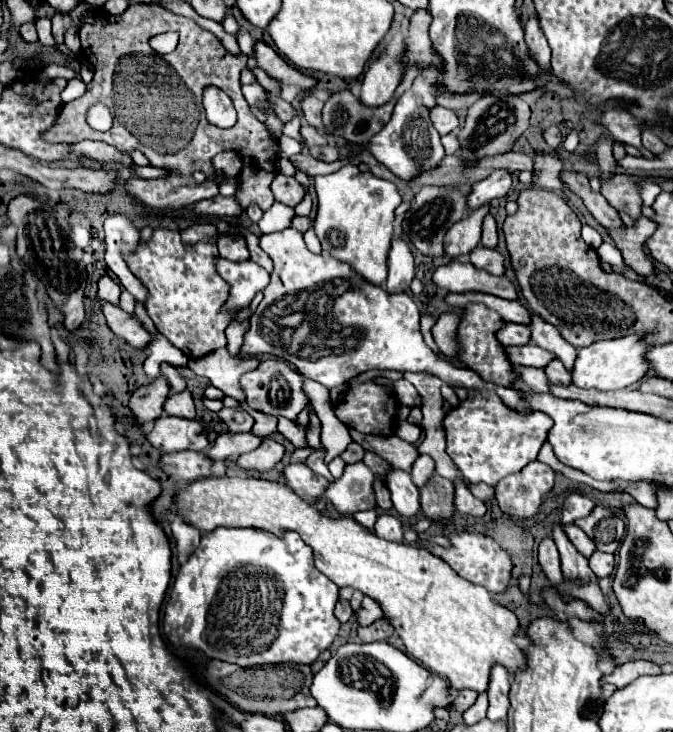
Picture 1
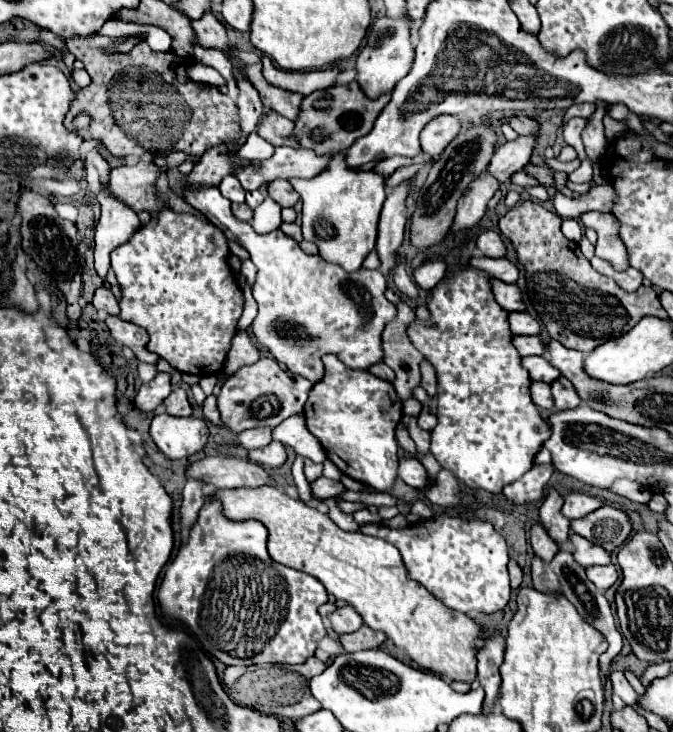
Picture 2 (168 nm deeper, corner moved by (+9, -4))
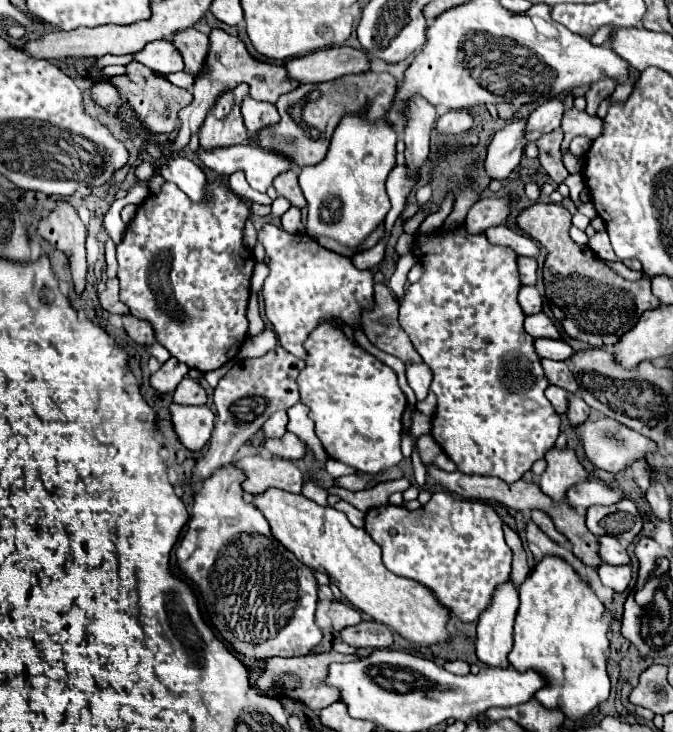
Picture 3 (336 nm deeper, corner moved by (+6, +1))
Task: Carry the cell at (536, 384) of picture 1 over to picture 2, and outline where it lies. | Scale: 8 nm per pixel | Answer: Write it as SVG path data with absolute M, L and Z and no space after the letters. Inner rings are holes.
M532 383L532 399L540 409L552 409L554 407L554 399L552 399L552 391L550 385L546 383Z

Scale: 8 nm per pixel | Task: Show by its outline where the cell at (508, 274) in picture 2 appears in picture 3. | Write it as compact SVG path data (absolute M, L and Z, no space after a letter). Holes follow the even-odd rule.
M519 256L519 258L517 258L517 266L519 266L519 278L521 278L521 284L535 284L537 262L535 262L533 258Z

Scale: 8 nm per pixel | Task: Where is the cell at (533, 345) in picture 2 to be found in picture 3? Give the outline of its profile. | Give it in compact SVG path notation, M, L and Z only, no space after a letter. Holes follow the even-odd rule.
M537 338L533 346L541 358L551 358L551 360L567 360L573 352L567 342L551 340L551 338Z

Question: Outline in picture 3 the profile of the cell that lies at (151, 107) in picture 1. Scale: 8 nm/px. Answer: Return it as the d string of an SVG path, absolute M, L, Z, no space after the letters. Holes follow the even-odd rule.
M133 60L127 66L127 72L121 76L113 76L109 78L109 84L113 84L119 92L119 96L123 98L123 102L133 110L135 118L151 132L151 134L159 134L159 130L163 130L165 134L171 134L175 130L179 130L181 122L179 122L179 110L189 106L193 102L193 94L189 90L177 88L173 86L165 76L157 74L155 70L143 66L141 62Z

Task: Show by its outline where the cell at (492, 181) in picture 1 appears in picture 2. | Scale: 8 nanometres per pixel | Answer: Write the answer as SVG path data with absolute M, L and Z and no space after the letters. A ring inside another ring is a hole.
M520 135L514 141L506 141L504 145L496 149L488 165L488 171L500 183L504 183L506 179L510 179L510 175L514 175L518 169L522 169L530 161L536 143L538 143L538 137L524 137L524 135Z

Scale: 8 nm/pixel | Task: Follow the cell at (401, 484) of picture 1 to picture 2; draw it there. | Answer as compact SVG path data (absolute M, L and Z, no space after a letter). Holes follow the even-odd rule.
M322 355L324 363L324 377L310 389L310 397L304 405L306 427L308 431L320 441L322 449L326 451L328 459L348 477L370 485L378 491L388 491L398 475L398 443L394 437L396 425L402 419L402 399L394 393L394 385L372 375L368 369L350 369L342 365L338 357Z

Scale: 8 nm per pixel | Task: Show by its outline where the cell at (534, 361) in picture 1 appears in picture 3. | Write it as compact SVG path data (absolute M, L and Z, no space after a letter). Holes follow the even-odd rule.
M541 360L541 366L545 370L545 376L549 380L549 384L555 384L559 388L565 388L567 392L575 394L577 392L577 382L567 366L567 362L555 362L555 360Z

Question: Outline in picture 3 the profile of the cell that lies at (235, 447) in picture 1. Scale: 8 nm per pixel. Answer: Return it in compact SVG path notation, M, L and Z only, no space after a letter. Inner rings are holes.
M275 412L265 424L263 424L263 434L265 438L281 438L285 434L285 424L287 424L287 412Z

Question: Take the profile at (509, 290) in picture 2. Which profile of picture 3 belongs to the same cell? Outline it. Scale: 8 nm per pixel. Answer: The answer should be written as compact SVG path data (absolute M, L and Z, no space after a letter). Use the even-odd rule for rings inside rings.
M521 286L519 304L521 304L525 314L537 314L537 312L541 312L543 300L541 300L541 296L539 296L535 286Z

